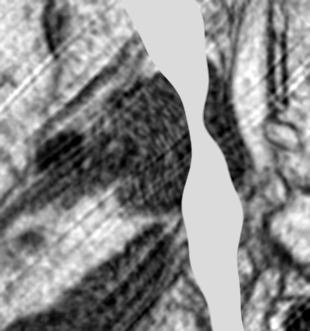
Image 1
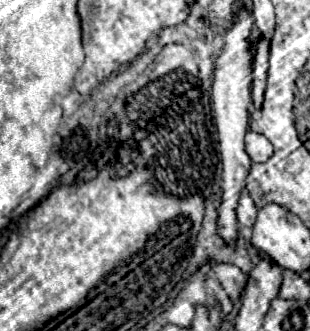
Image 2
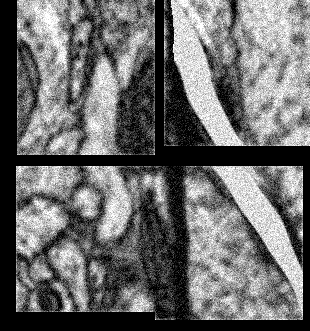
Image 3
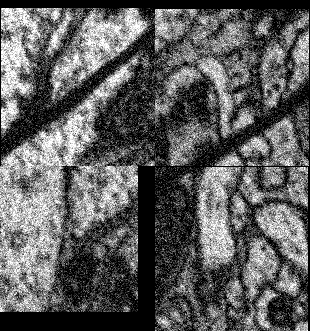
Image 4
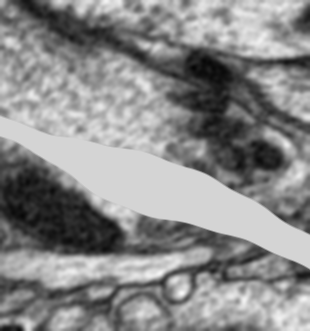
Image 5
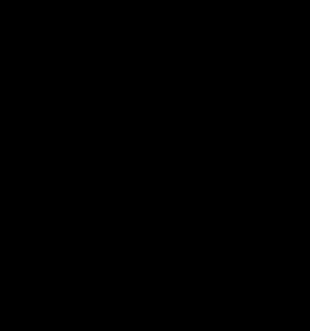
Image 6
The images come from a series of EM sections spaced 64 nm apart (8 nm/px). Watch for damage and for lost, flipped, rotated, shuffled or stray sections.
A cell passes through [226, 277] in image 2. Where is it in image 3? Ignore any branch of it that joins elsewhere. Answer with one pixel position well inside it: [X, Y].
[97, 270]

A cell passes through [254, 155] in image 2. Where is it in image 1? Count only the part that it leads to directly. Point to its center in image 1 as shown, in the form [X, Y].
[284, 135]

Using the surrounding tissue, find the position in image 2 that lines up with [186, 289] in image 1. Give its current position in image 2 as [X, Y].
[208, 282]

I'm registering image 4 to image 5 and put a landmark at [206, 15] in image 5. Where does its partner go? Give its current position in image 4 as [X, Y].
[21, 261]

